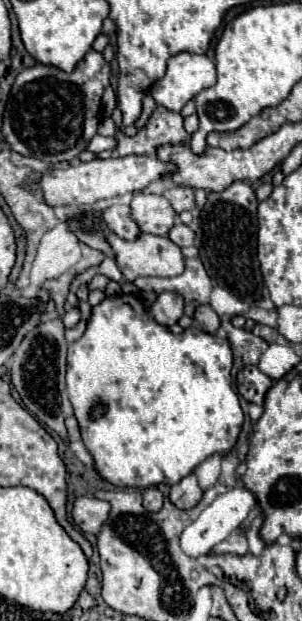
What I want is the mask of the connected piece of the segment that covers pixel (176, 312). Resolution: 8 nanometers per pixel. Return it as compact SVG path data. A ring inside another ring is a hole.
M159 293L151 305L151 315L159 325L173 325L183 315L183 299L177 293Z

